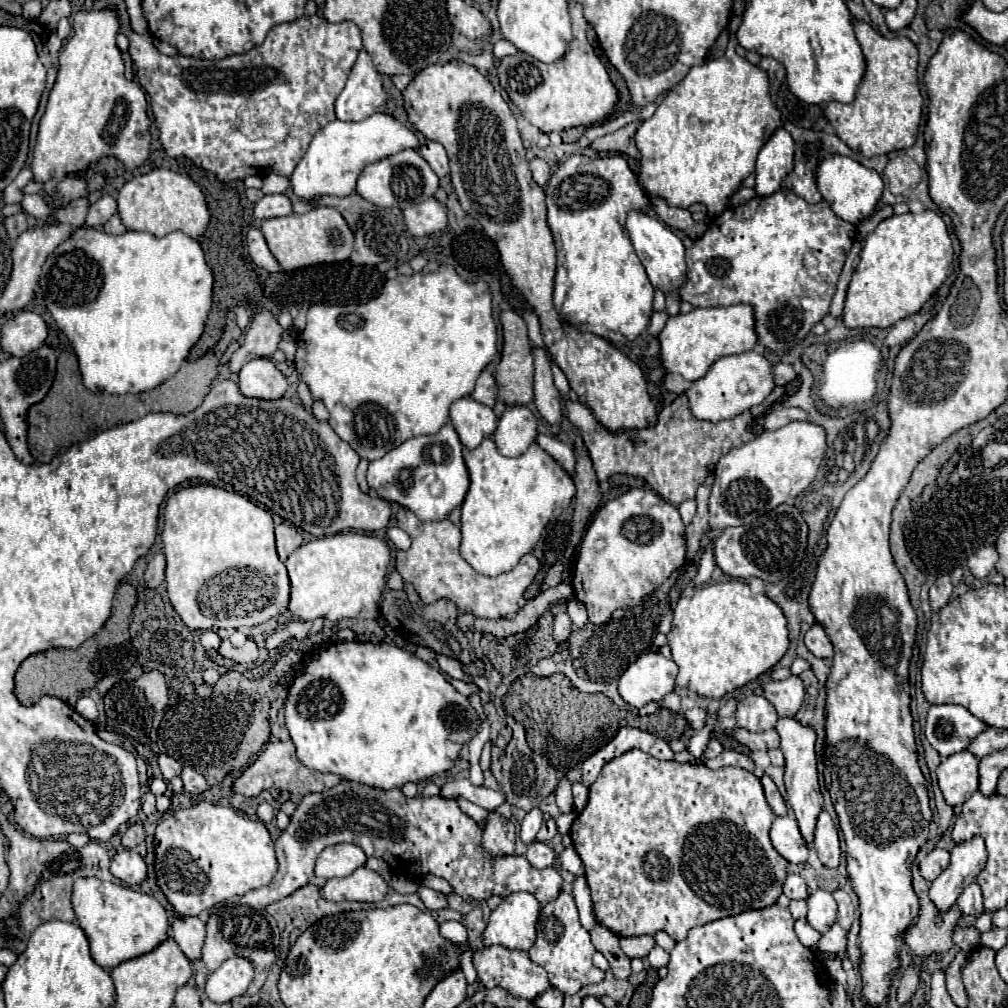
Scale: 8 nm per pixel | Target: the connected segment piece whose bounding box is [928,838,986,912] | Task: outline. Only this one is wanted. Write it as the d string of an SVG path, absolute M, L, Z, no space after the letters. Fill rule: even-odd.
M972 838L952 848L948 868L932 882L928 892L938 912L948 912L956 904L960 892L970 882L974 882L984 864L986 864L986 850L982 838Z

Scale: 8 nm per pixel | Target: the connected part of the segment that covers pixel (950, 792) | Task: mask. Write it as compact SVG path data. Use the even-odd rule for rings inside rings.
M970 752L948 756L936 768L936 778L946 804L960 806L978 790L978 758Z

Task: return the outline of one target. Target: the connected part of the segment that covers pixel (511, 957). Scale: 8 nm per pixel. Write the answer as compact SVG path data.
M502 946L480 948L474 954L474 968L478 972L480 982L486 988L500 986L506 992L510 992L512 996L522 998L522 1000L534 1002L542 992L546 992L550 988L550 980L548 980L546 970L542 966L538 966L536 962L532 962L528 952L522 952L522 950L508 950L508 948L502 948Z

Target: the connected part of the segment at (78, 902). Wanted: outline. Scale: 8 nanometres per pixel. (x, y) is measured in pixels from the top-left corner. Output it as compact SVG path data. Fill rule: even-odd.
M78 878L72 888L72 908L78 926L88 936L92 960L106 970L112 970L124 960L150 952L168 938L168 916L166 910L156 902L156 898L134 892L114 882L102 882L98 878Z

